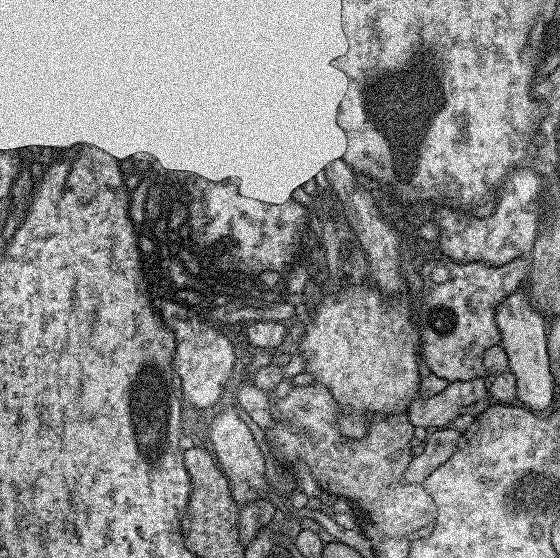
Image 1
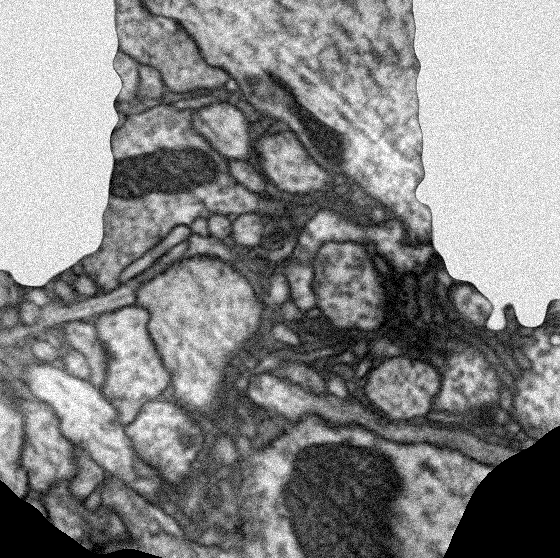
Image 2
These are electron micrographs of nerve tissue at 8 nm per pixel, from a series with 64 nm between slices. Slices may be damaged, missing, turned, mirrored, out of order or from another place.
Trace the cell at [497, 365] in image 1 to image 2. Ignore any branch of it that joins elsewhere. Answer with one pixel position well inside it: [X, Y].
[75, 366]

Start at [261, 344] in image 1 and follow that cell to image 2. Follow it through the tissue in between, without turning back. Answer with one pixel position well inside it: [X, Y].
[247, 231]

